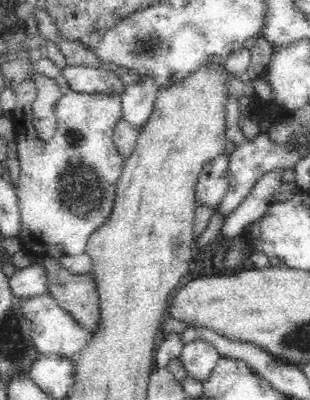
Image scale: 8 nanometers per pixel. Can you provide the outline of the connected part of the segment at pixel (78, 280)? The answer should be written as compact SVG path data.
M45 256L43 266L48 285L46 291L73 319L87 331L97 329L100 317L100 297L92 274L74 274L61 267L51 256Z

